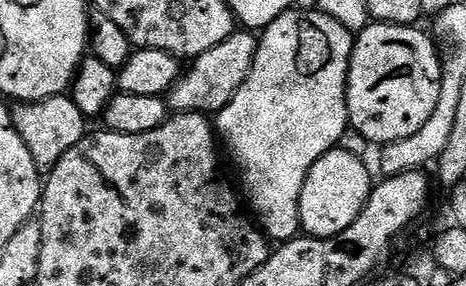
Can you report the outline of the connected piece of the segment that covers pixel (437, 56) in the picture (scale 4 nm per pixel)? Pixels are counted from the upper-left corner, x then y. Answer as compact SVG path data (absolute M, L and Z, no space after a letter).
M370 22L363 31L356 33L349 59L349 82L345 85L349 122L354 133L357 131L363 139L370 140L376 146L384 146L415 134L415 130L420 130L427 118L431 118L435 102L439 102L441 54L434 37L428 31L420 32L419 29L411 24Z

